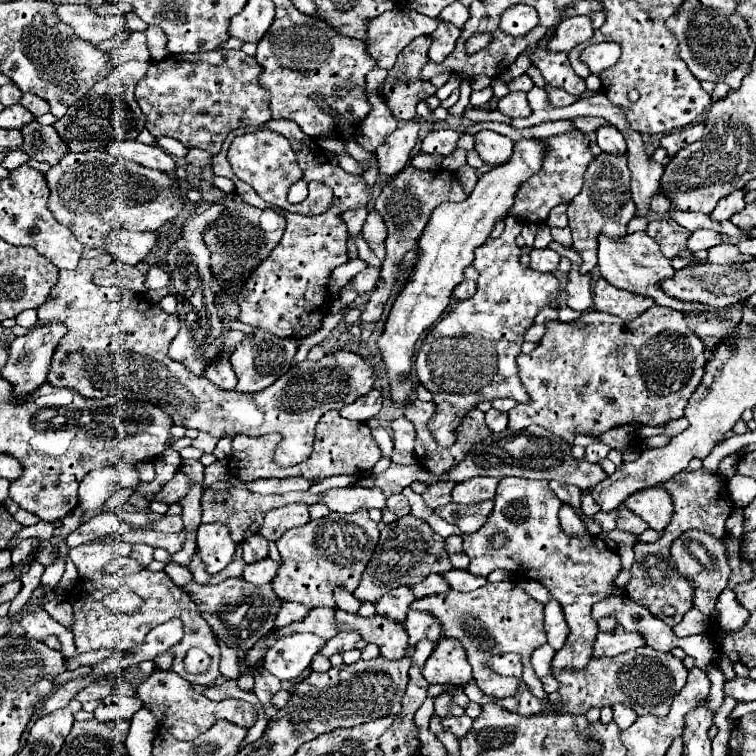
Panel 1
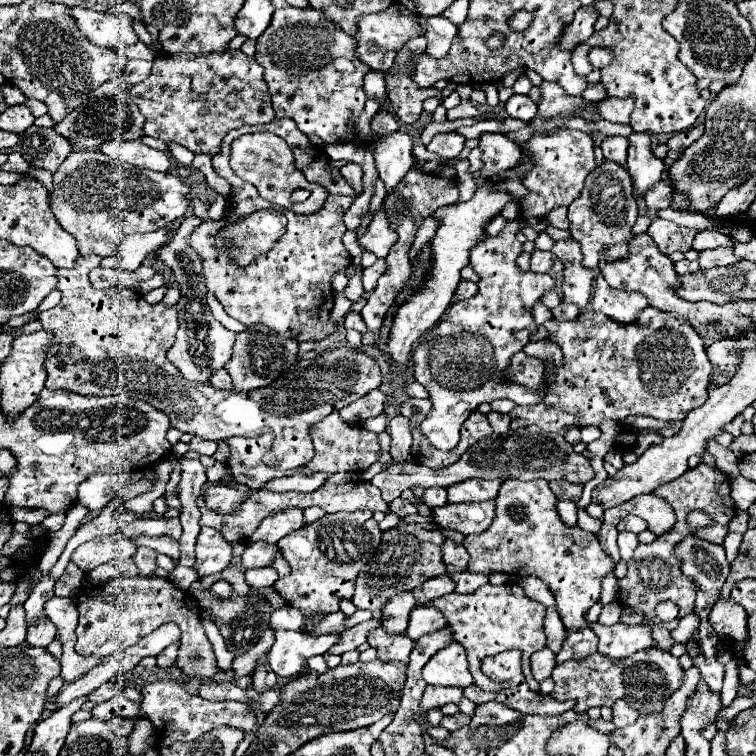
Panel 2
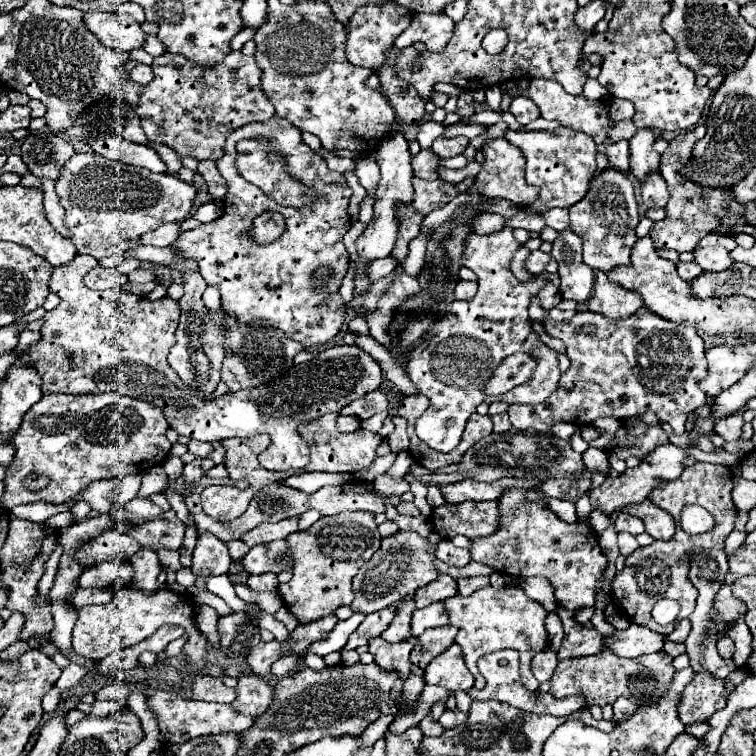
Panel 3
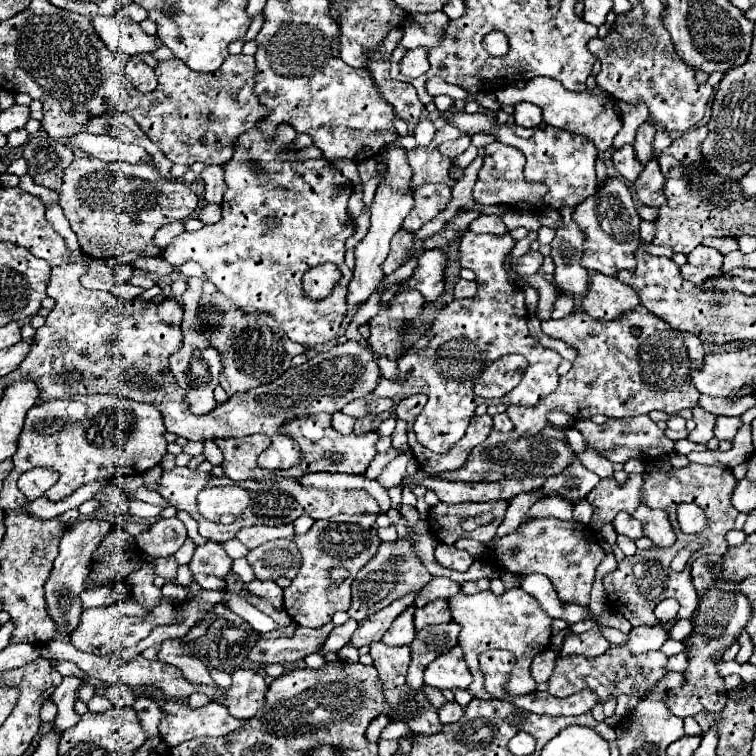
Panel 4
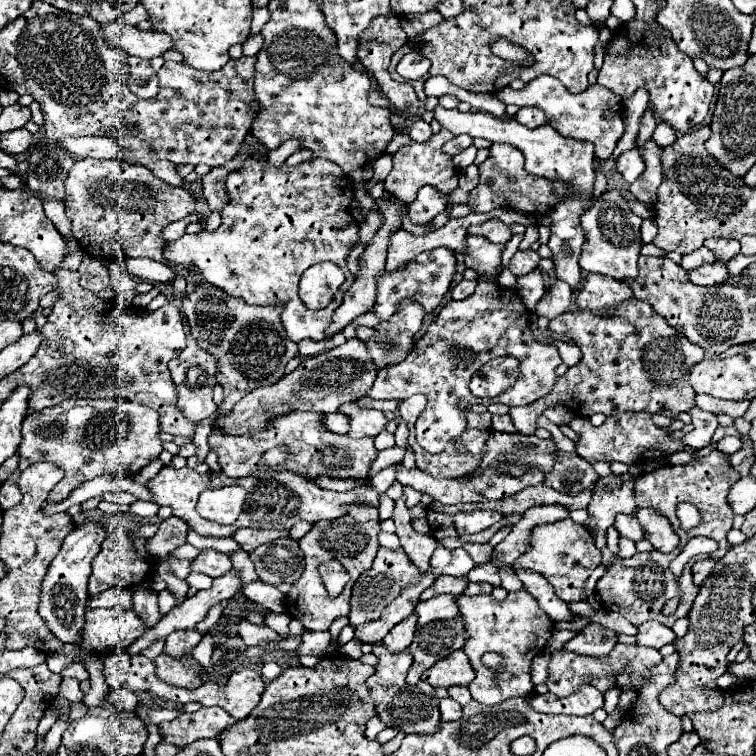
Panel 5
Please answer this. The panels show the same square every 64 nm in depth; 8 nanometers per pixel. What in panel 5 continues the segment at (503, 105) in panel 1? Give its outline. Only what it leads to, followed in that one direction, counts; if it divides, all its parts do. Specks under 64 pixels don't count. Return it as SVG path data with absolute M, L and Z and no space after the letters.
M532 106L520 108L520 112L514 116L514 120L518 120L520 124L524 124L528 128L538 128L538 126L548 124L544 112L540 112L540 108L532 108Z

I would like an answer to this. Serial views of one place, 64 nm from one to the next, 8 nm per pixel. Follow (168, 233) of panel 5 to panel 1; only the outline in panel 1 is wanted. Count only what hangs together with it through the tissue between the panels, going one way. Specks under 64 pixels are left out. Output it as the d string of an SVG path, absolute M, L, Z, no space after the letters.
M114 230L104 238L106 250L124 264L136 266L144 256L152 250L158 236L152 232L130 232L130 230Z

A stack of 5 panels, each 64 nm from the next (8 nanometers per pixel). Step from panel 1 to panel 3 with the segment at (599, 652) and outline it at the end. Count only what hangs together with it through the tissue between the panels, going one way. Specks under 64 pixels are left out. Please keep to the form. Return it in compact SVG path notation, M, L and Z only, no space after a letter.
M630 624L626 630L616 630L612 636L604 636L602 646L616 656L636 658L640 654L658 652L664 646L664 636L652 632L650 628Z

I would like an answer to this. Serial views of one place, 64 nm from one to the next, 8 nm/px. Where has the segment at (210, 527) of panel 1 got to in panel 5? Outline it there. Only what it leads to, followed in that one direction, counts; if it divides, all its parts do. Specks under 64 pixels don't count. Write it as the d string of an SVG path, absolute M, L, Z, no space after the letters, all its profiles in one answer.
M204 548L204 550L200 550L200 554L198 554L198 556L192 560L192 564L190 564L190 570L208 574L208 576L212 576L212 578L224 576L230 568L232 568L230 556L228 556L228 554L222 554L222 552L218 552L218 550L214 550L214 548Z

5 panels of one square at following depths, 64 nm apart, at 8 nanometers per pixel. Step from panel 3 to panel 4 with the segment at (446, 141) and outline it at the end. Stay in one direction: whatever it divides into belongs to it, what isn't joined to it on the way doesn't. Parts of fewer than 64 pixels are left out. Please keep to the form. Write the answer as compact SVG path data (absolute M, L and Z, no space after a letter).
M460 136L458 140L442 142L442 144L438 146L438 150L440 150L440 154L444 154L444 156L448 156L448 158L456 158L456 156L460 156L468 146L470 146L470 136Z

